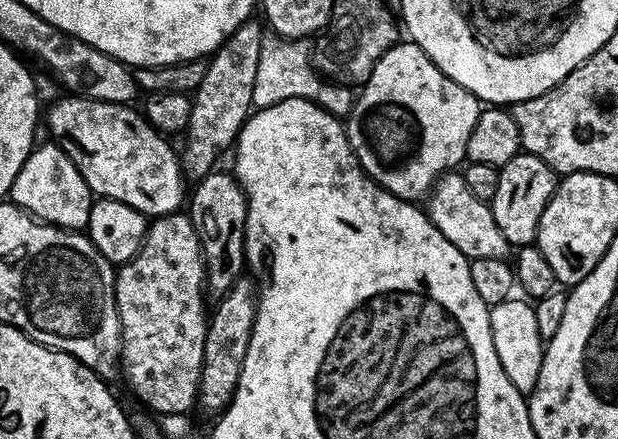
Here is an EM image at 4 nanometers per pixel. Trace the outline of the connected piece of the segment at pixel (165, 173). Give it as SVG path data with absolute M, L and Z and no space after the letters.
M81 95L62 96L66 97L60 98L47 113L45 110L44 125L50 128L50 133L54 136L51 137L53 144L60 146L68 155L68 159L76 163L80 175L88 183L91 194L128 203L128 207L136 207L136 211L140 211L148 219L177 213L183 208L184 174L179 154L166 142L169 140L163 134L146 122L145 116L137 108L129 104L117 105L97 101Z

